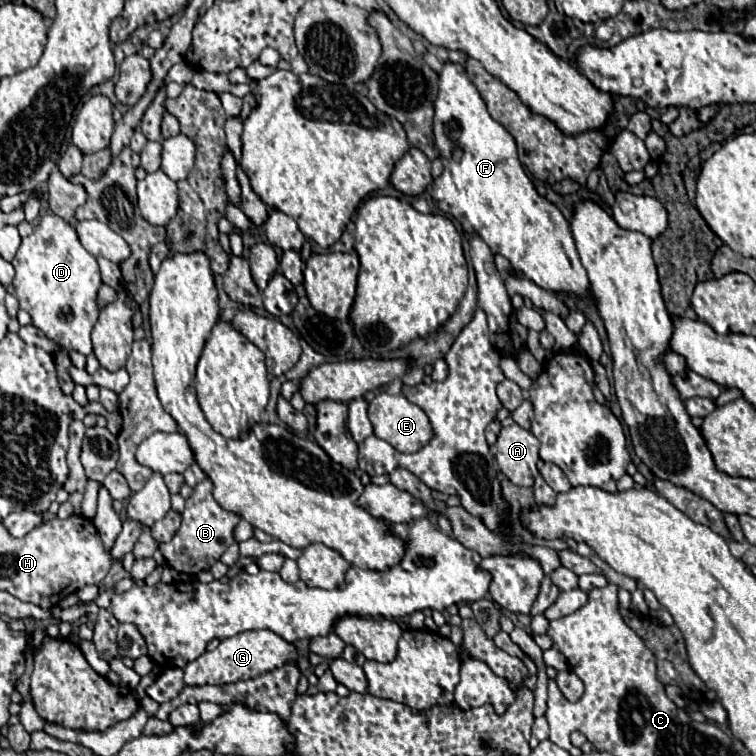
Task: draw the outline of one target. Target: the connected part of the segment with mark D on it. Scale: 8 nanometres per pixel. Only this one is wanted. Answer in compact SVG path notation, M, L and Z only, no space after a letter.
M44 214L36 230L30 236L22 238L12 266L16 270L16 276L12 286L6 290L16 296L20 308L32 316L32 324L66 350L90 354L90 332L100 312L96 292L102 280L98 262L80 244L76 228L56 214Z

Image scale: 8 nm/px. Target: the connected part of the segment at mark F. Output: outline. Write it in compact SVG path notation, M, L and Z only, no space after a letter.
M444 62L442 72L438 74L434 112L434 140L436 148L440 150L440 160L444 164L444 172L440 174L440 178L436 178L434 184L428 186L428 194L432 196L434 204L442 212L452 214L462 224L466 234L476 232L478 236L482 236L494 254L502 254L504 258L508 258L516 270L520 270L526 278L530 278L544 290L564 290L588 296L588 276L580 264L572 230L568 228L570 224L554 204L536 194L534 184L530 182L518 160L512 134L488 114L476 86L468 80L466 63L462 66L454 62Z

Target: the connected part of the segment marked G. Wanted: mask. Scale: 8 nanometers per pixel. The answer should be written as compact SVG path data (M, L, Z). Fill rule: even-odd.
M256 630L256 632L242 632L232 638L224 638L220 646L212 652L204 652L200 658L190 662L184 668L184 682L190 686L202 684L228 684L238 680L250 680L260 674L266 674L274 668L284 664L298 664L296 646L288 644L284 638L274 634L272 630Z

